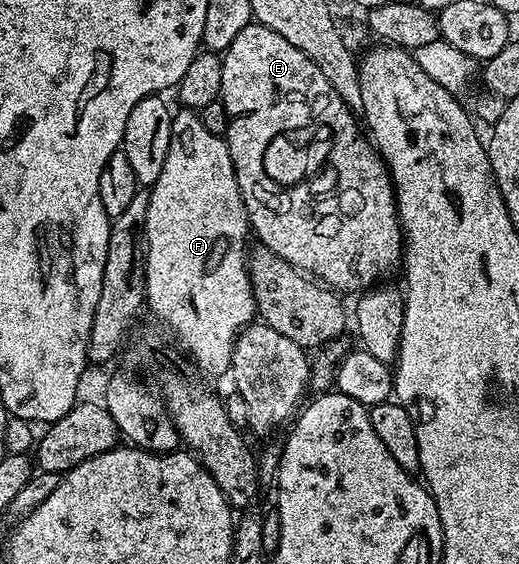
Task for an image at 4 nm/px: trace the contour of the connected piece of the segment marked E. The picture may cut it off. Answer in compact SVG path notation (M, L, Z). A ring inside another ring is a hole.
M250 22L247 26L243 26L243 30L239 30L239 35L235 38L235 42L231 42L231 46L221 56L221 65L223 66L223 82L221 83L221 95L219 97L221 105L227 110L229 115L229 125L225 131L225 141L229 143L229 153L231 154L231 162L235 166L235 178L239 182L239 194L243 198L243 206L247 210L249 215L249 226L254 237L257 236L264 247L270 248L275 254L279 254L279 258L283 258L288 264L293 264L295 267L300 268L302 272L308 274L310 277L316 278L318 281L324 282L328 287L336 290L338 293L346 294L345 292L353 292L352 294L360 293L362 290L368 290L378 283L393 267L400 265L403 260L403 233L401 231L401 220L397 216L397 194L393 190L393 179L389 176L389 169L385 167L385 162L381 158L380 152L371 143L370 137L363 131L362 125L355 117L354 109L348 108L343 102L343 98L339 98L339 94L335 94L335 86L331 86L331 82L327 82L327 78L323 75L323 70L319 70L319 66L315 66L315 62L311 62L311 58L307 58L307 54L303 54L303 50L299 50L295 46L291 46L291 42L287 42L287 38L283 38L283 34L275 34L275 30L271 30L267 26L258 24L256 22ZM279 112L285 112L281 114L281 120L289 122L291 126L297 126L299 130L299 124L303 126L301 128L301 140L297 136L297 140L291 140L295 144L295 148L303 142L305 138L305 152L299 150L303 156L305 156L305 184L311 184L315 182L321 174L323 174L323 168L327 164L327 158L329 158L329 144L333 142L333 236L315 236L311 230L305 230L305 228L297 228L297 226L289 226L289 216L283 216L283 208L277 204L271 204L271 206L265 206L263 204L263 196L267 196L267 192L271 188L267 188L267 182L273 186L273 196L283 192L271 178L271 174L267 172L267 166L263 166L263 146L267 144L273 144L279 136Z

